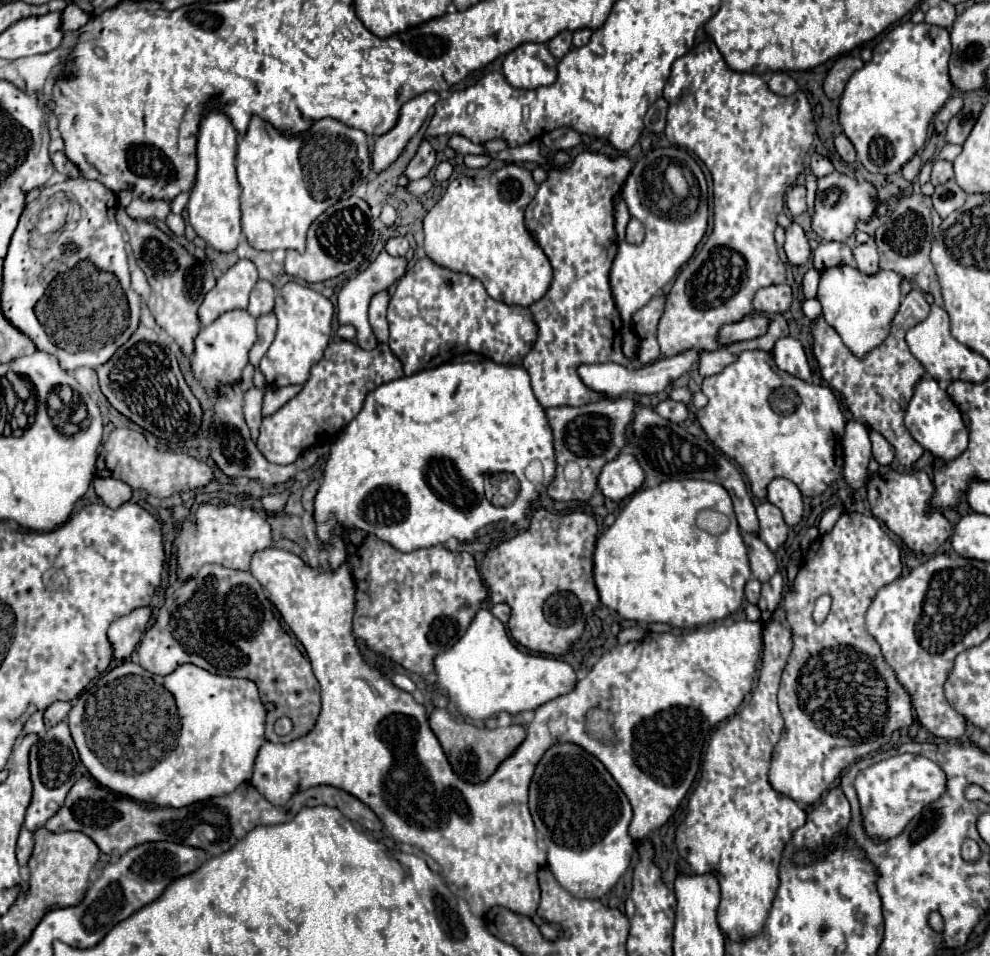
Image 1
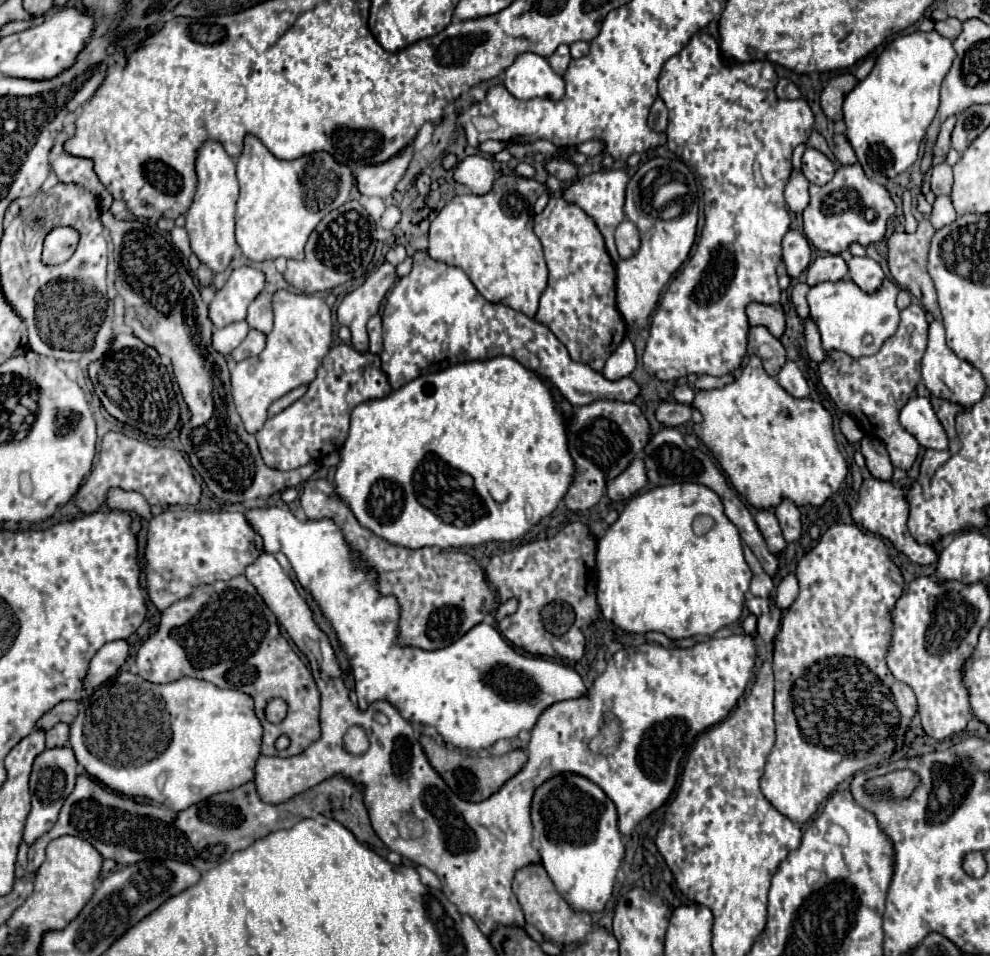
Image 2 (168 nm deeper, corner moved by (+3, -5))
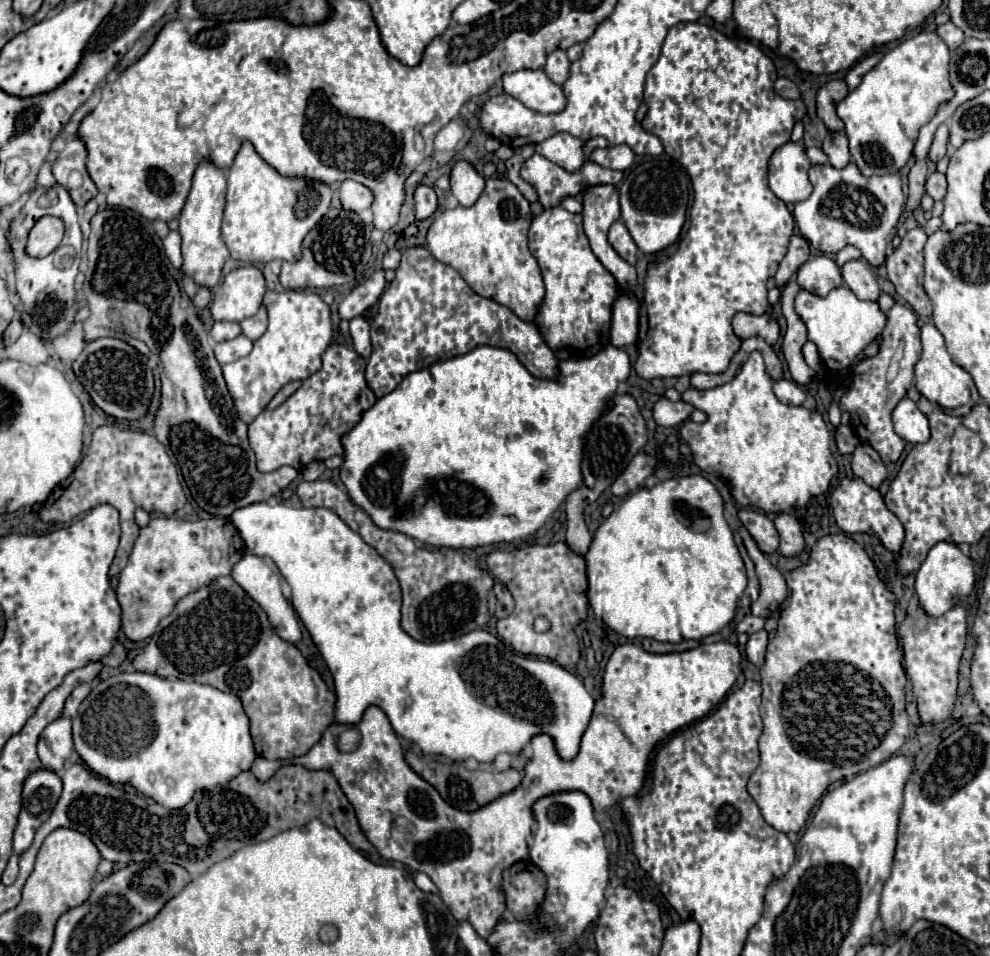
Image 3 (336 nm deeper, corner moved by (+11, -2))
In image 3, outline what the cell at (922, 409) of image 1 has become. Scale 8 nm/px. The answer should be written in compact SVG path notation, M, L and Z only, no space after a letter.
M903 397L893 411L895 431L909 443L929 441L929 419L917 409L915 401Z

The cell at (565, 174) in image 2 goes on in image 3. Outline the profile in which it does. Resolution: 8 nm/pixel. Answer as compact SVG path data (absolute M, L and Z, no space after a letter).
M535 153L535 155L531 155L531 157L523 163L523 167L521 167L521 177L523 177L525 181L529 181L531 185L535 185L535 189L537 189L537 193L539 193L539 203L541 203L543 207L555 207L555 205L559 205L559 201L561 201L565 195L577 195L577 193L581 193L585 187L599 185L599 183L613 183L613 185L617 185L617 183L623 179L623 173L621 173L621 171L615 171L615 169L599 167L597 163L591 163L591 161L587 161L579 171L569 173L569 171L563 171L563 167L559 167L559 165L551 163L549 159L545 159L543 155Z

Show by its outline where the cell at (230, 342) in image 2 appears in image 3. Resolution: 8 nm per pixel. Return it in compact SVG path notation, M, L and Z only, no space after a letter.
M223 321L223 323L213 323L213 327L211 327L211 339L213 339L215 343L227 341L227 339L235 339L237 335L241 335L239 323Z

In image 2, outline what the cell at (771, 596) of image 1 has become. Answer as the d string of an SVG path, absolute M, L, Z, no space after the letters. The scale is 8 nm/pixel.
M771 602L771 610L769 614L759 616L759 624L757 624L757 636L763 642L773 642L777 630L779 630L779 622L781 622L781 610L775 608L775 604Z

